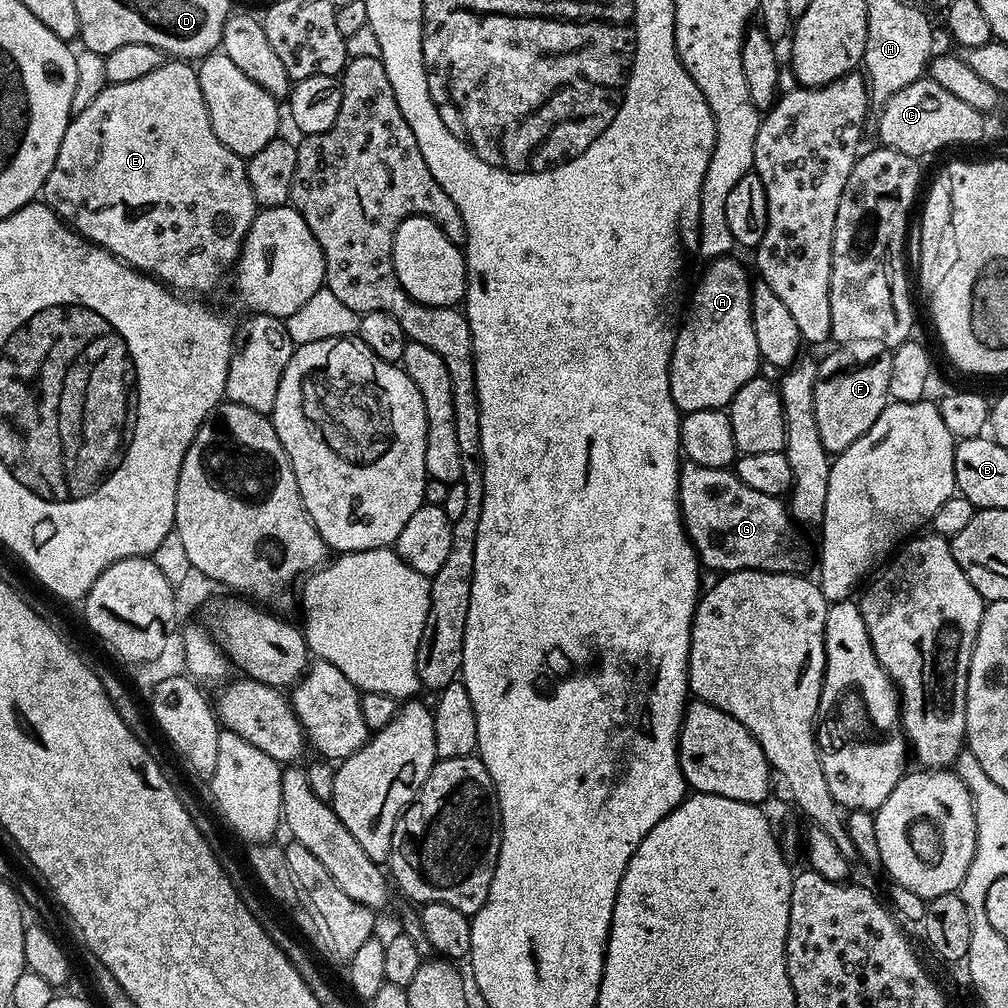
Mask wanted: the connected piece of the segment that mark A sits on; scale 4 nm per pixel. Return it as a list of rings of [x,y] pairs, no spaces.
[[[726,255],[707,265],[704,277],[692,292],[692,309],[687,309],[676,334],[668,377],[670,394],[681,413],[727,409],[734,394],[762,368],[752,321],[753,281],[748,280],[747,270],[732,259]]]

